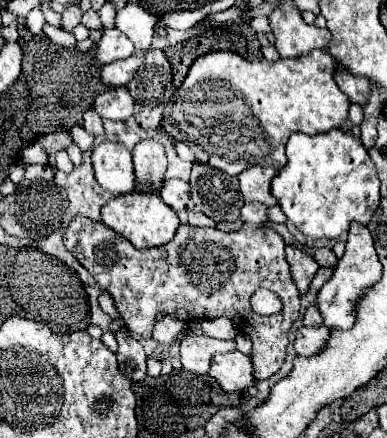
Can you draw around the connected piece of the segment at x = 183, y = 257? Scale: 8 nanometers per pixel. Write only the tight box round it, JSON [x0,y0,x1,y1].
[64,204,300,380]

